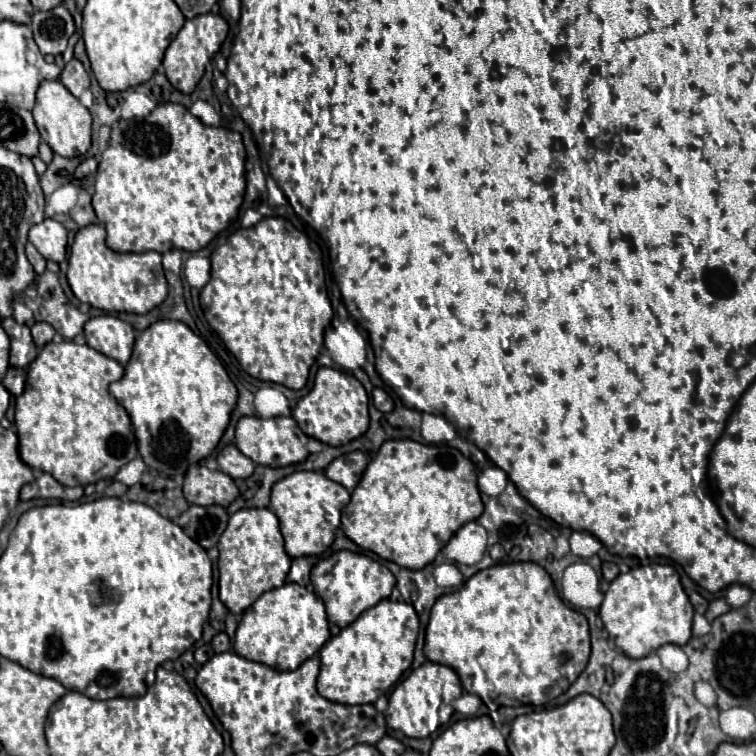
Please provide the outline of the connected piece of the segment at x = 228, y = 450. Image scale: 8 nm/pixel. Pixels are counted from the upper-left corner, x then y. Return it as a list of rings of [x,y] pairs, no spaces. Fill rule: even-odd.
[[[235,444],[225,446],[225,448],[221,450],[221,456],[217,454],[217,464],[221,466],[221,470],[223,470],[227,476],[231,476],[231,478],[235,478],[235,480],[245,480],[245,478],[251,476],[251,472],[255,470],[255,464],[253,464],[247,456],[243,456],[243,454],[237,450]]]

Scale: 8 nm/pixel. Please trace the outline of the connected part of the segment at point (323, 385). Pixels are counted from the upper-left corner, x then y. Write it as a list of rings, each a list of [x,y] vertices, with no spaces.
[[[319,368],[313,390],[295,404],[293,418],[307,436],[317,438],[319,442],[329,446],[343,446],[367,432],[369,428],[367,404],[369,404],[367,392],[353,374],[335,368]]]

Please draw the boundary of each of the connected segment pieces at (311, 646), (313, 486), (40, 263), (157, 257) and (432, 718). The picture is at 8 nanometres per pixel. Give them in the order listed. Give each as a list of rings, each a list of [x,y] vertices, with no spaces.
[[[287,582],[281,588],[269,590],[243,614],[237,634],[235,652],[247,660],[267,664],[279,672],[293,672],[305,660],[313,658],[321,646],[331,638],[325,604],[305,586]]]
[[[293,472],[279,480],[271,490],[271,512],[279,518],[281,534],[285,538],[285,552],[291,558],[299,556],[321,556],[329,550],[335,540],[335,530],[339,526],[341,508],[349,502],[349,492],[327,480],[321,472]]]
[[[31,242],[25,246],[25,252],[27,252],[27,258],[29,258],[31,266],[35,268],[35,272],[37,272],[37,274],[43,274],[43,272],[45,272],[45,264],[47,264],[47,260],[37,252],[37,248],[35,248]]]
[[[89,224],[81,228],[73,240],[67,280],[73,294],[99,310],[105,312],[133,312],[147,314],[167,298],[167,280],[161,266],[161,254],[141,252],[141,254],[121,254],[113,252],[105,244],[105,226]]]
[[[425,662],[423,666],[411,670],[411,674],[391,692],[389,708],[385,710],[387,726],[393,730],[401,730],[409,738],[427,738],[450,720],[454,712],[451,702],[461,694],[463,688],[459,676],[449,666]]]

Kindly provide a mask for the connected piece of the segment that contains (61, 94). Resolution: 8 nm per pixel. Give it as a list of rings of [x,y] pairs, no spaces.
[[[45,80],[37,90],[37,104],[33,108],[33,118],[39,128],[41,140],[51,146],[51,150],[65,158],[85,156],[91,148],[91,114],[59,80]]]

